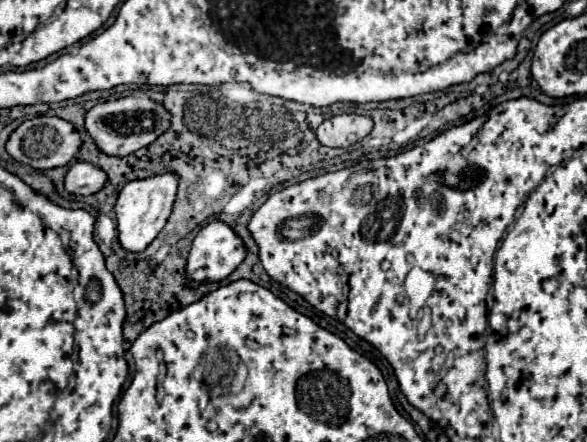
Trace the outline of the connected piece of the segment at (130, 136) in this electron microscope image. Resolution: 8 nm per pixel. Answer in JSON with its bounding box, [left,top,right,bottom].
[86,95,172,157]

